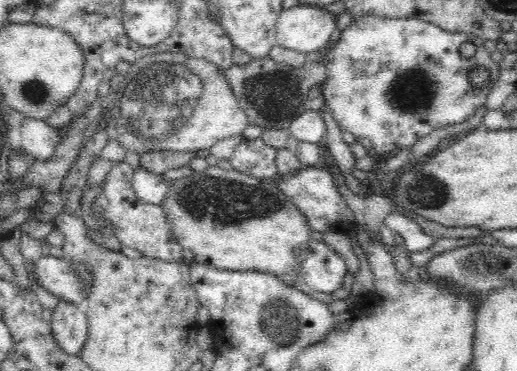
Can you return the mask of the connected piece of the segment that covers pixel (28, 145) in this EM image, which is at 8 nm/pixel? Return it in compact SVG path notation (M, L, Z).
M24 118L21 149L38 161L50 159L61 141L60 131L40 119Z

